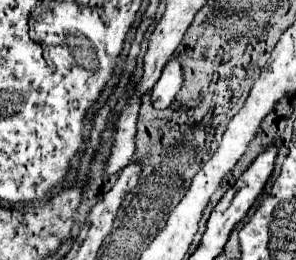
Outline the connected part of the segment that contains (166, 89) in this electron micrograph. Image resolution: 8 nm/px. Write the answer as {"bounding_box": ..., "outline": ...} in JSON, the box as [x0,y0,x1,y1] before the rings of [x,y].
{"bounding_box":[152,58,184,108],"outline":[[[170,58],[162,70],[160,80],[152,88],[154,108],[168,108],[184,84],[184,68],[178,58]]]}

